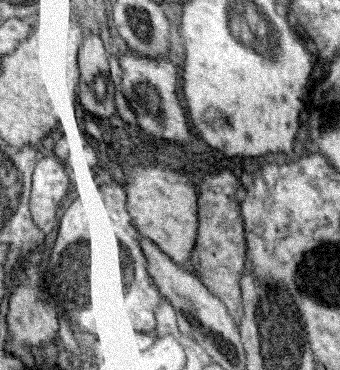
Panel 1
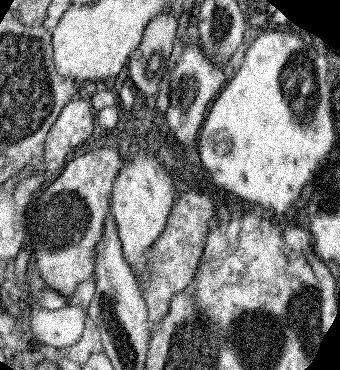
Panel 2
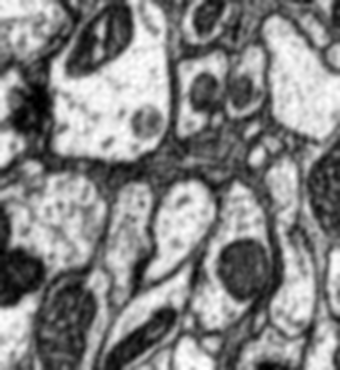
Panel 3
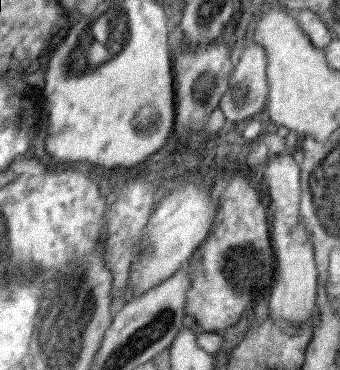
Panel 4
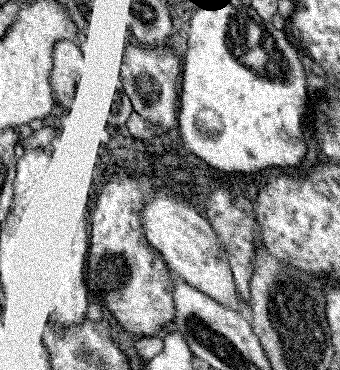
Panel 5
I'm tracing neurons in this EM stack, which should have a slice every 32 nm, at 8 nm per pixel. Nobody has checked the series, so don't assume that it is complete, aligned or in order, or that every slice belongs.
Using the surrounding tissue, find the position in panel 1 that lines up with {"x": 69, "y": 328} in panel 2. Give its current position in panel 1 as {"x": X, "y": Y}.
{"x": 171, "y": 356}

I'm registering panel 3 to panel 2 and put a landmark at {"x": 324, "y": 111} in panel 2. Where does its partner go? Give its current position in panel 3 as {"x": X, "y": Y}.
{"x": 73, "y": 44}

